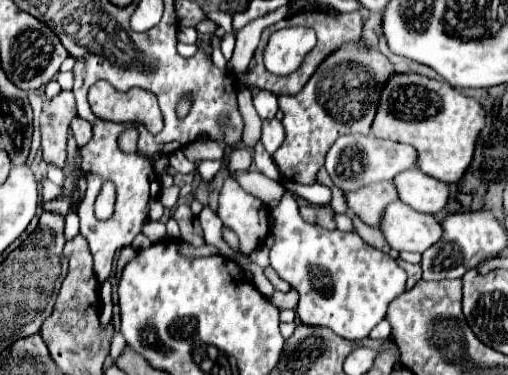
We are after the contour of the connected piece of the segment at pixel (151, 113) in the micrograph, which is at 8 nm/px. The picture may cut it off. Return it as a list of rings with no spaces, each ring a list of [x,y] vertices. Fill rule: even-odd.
[[[98,81],[94,85],[94,113],[102,119],[140,123],[152,135],[158,135],[164,127],[158,99],[146,89],[130,89],[126,93],[118,93],[106,81]]]

